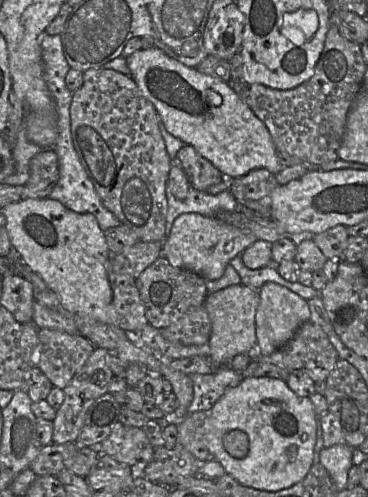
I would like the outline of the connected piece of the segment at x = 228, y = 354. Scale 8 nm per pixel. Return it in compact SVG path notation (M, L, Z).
M241 283L207 295L204 307L211 323L208 344L210 358L214 363L220 366L229 366L235 356L256 352L255 316L258 305L258 291Z

